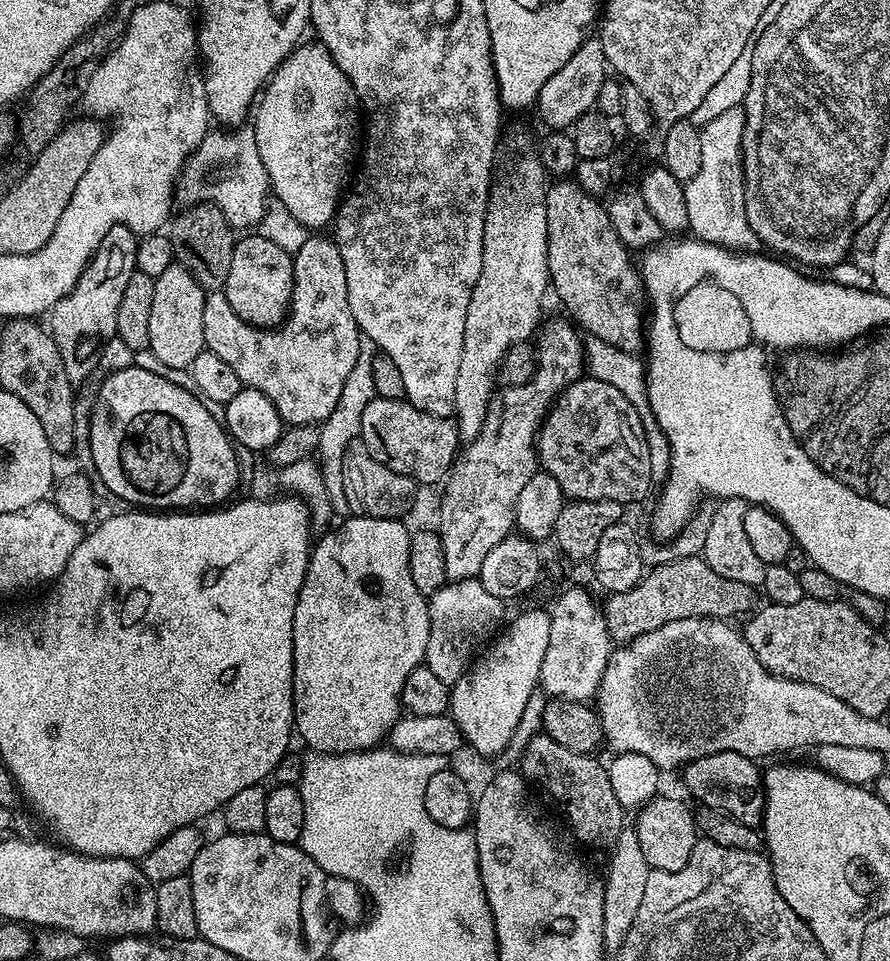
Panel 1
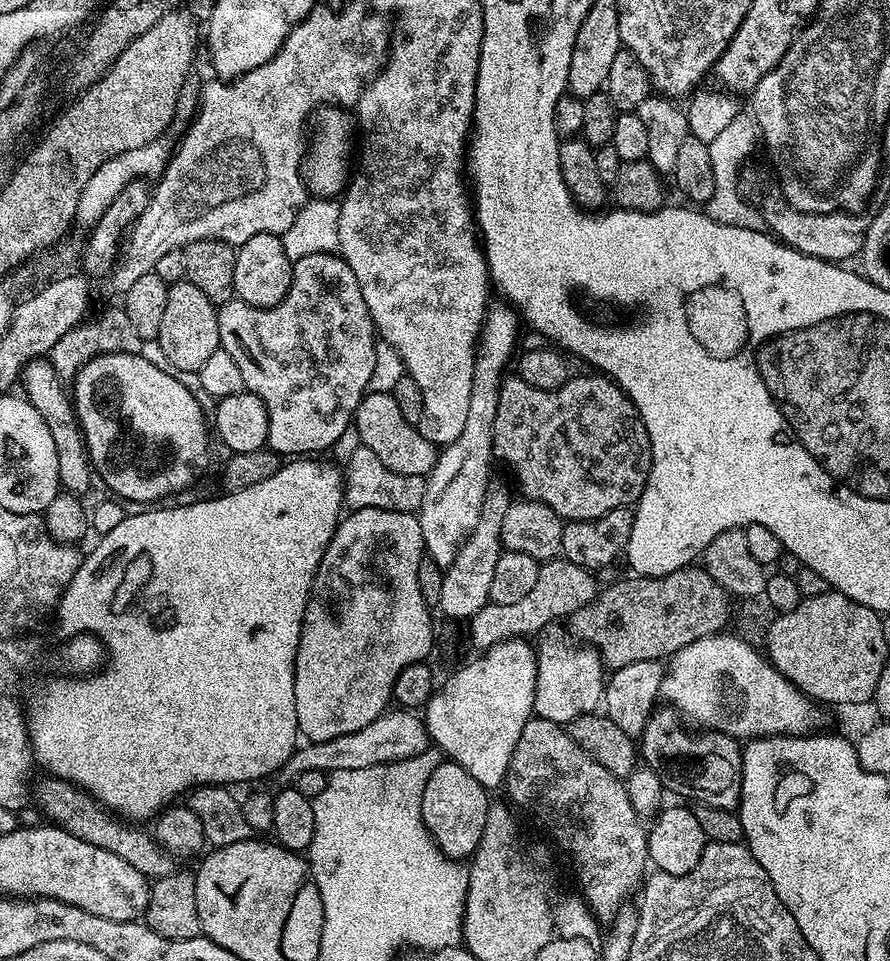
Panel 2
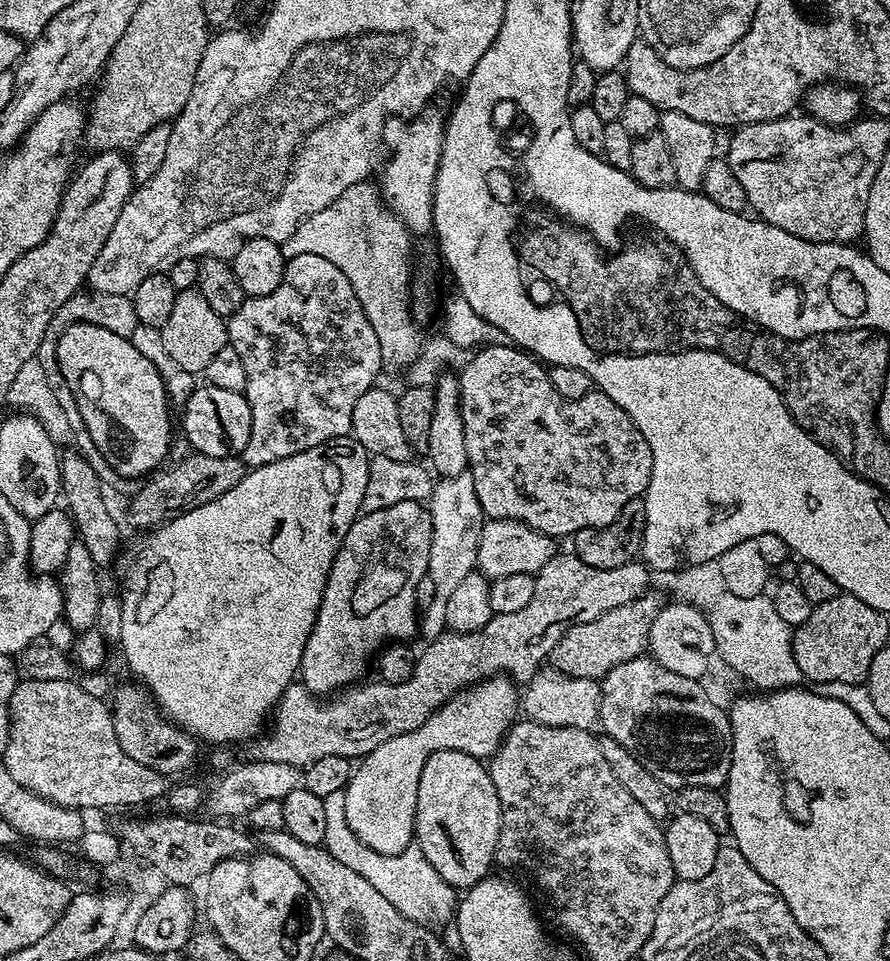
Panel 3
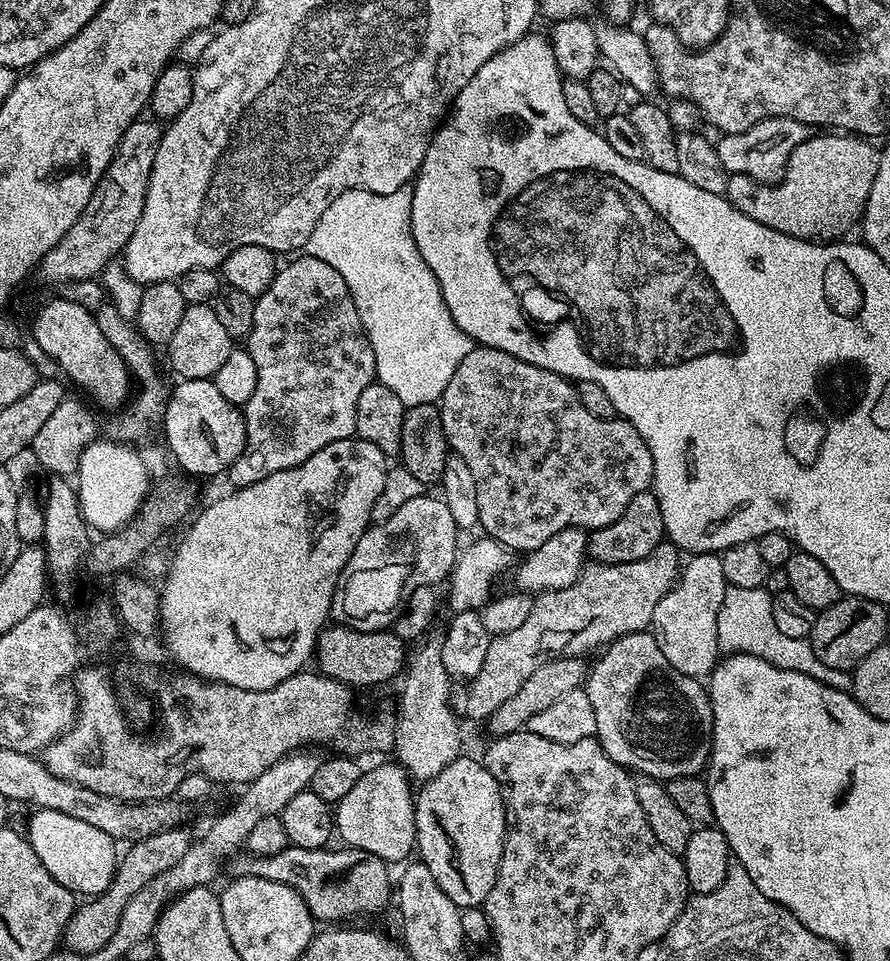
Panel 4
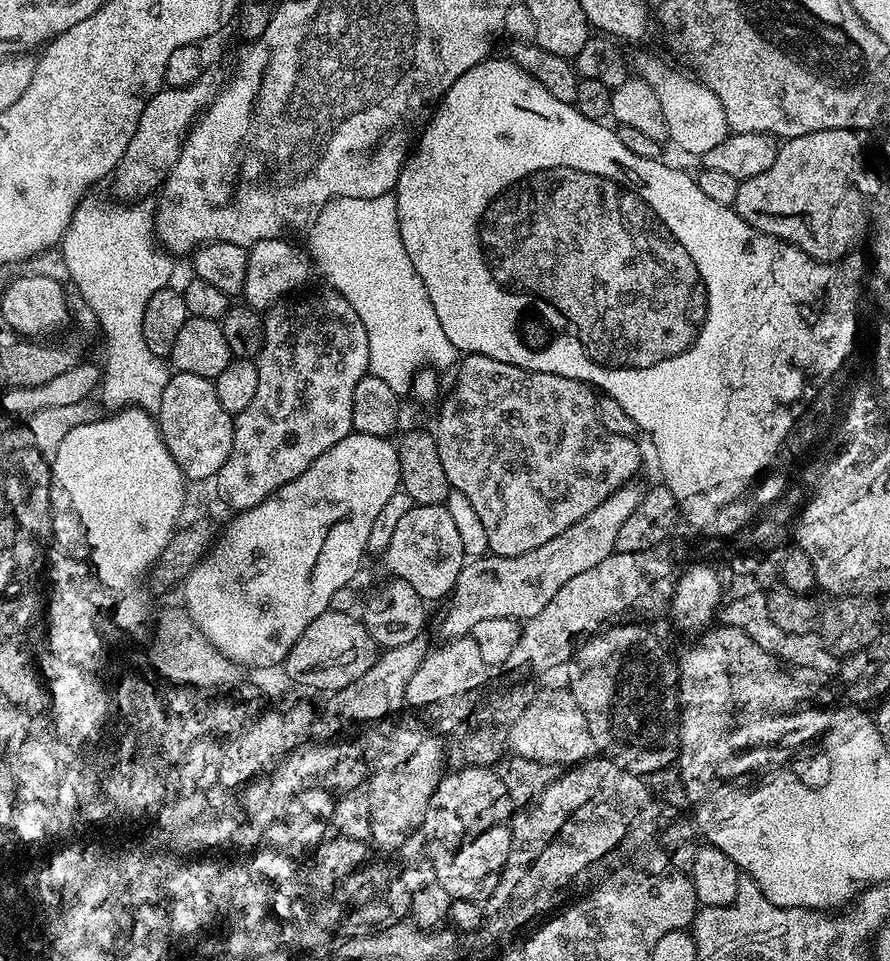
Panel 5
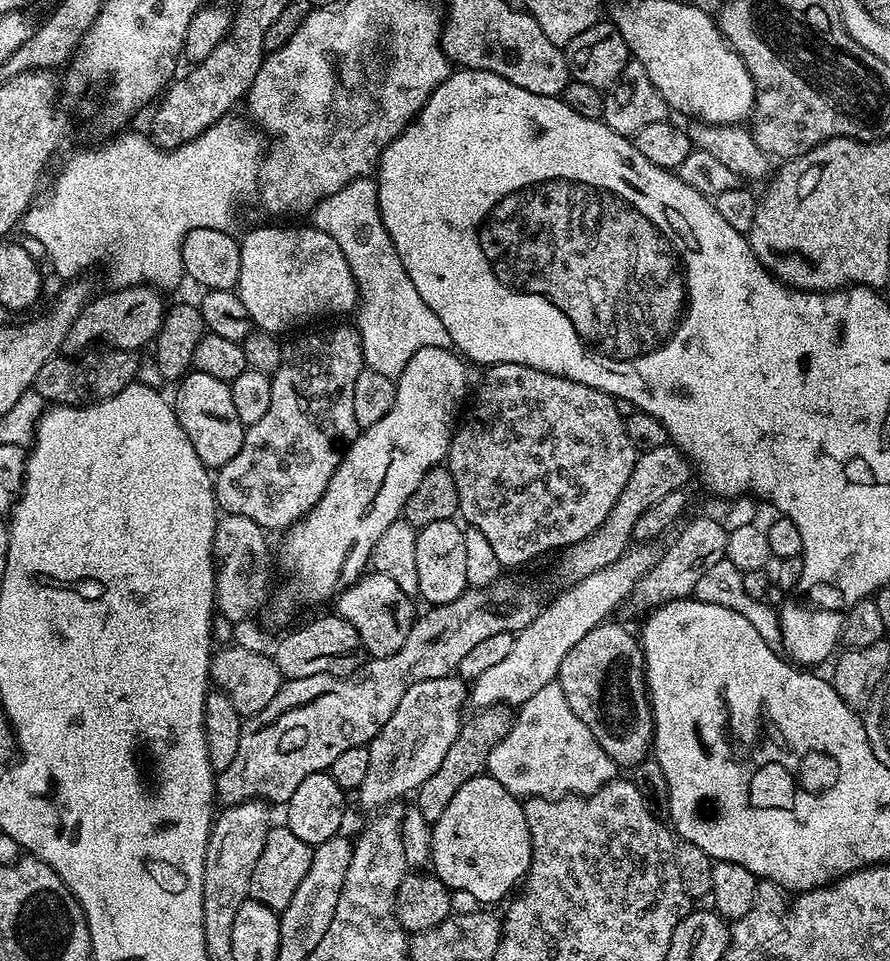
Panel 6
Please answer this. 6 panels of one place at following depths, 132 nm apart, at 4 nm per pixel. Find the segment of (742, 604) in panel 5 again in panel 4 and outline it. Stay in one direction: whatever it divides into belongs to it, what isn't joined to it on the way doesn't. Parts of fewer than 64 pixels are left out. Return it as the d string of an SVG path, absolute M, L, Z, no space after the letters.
M728 586L721 609L718 610L717 646L724 654L750 654L754 658L762 658L770 662L770 666L778 666L782 670L798 670L798 674L810 674L810 678L818 678L826 686L834 690L851 693L852 673L834 670L834 666L826 666L826 662L818 662L818 654L814 654L811 643L802 638L790 638L781 634L774 622L772 598L764 588L733 588Z

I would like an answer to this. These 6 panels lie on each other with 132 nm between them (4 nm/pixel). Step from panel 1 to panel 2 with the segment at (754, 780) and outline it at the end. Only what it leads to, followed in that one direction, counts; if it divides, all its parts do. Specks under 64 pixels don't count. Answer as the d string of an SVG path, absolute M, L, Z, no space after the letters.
M657 707L638 739L639 759L651 768L669 793L677 792L688 802L735 809L740 802L741 745L721 732L696 730L691 736L683 727L681 717L671 707Z

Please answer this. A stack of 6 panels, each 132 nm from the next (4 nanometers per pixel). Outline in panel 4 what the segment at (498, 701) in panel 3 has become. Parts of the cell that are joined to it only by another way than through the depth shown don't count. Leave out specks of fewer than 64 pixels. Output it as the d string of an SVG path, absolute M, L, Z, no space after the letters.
M399 763L380 764L365 771L350 794L334 808L334 828L341 832L343 843L350 848L378 854L389 862L404 862L416 846L416 805L414 784Z

